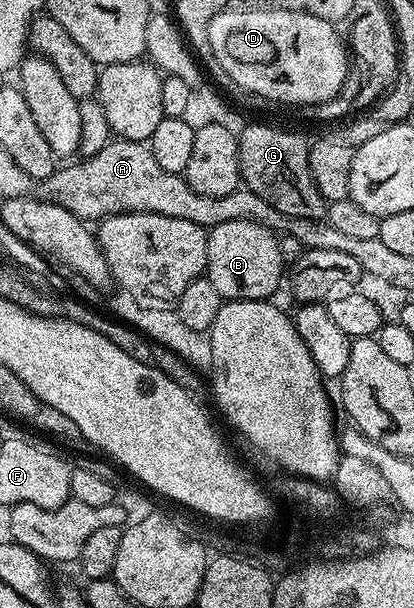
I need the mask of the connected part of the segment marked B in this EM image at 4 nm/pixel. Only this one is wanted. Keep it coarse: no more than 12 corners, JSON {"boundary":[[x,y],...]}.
{"boundary":[[254,221],[212,226],[205,273],[225,301],[282,284],[278,234]]}

